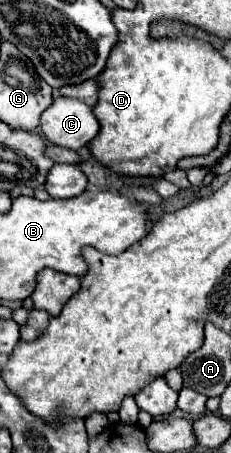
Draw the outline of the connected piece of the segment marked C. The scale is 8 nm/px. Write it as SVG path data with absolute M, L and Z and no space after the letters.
M56 96L52 106L40 118L44 138L68 150L80 150L100 130L92 108L74 98Z

